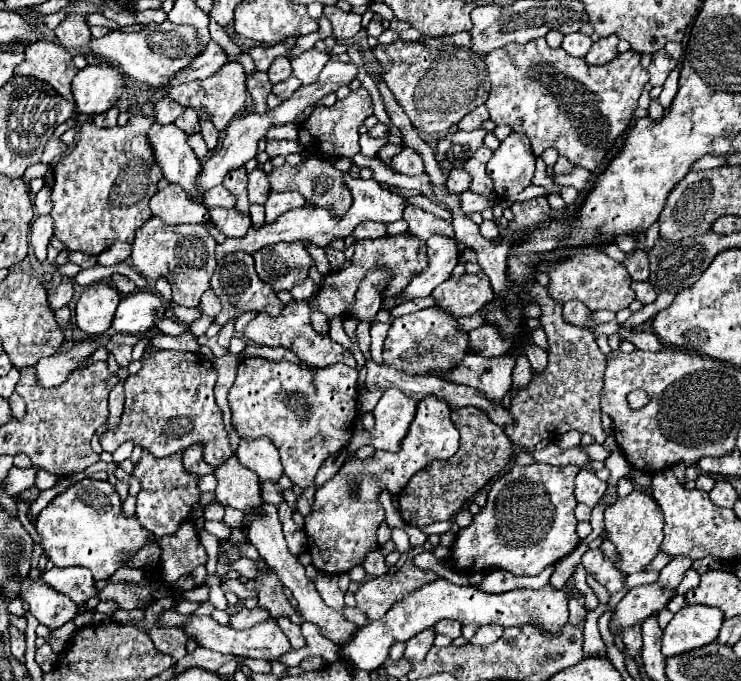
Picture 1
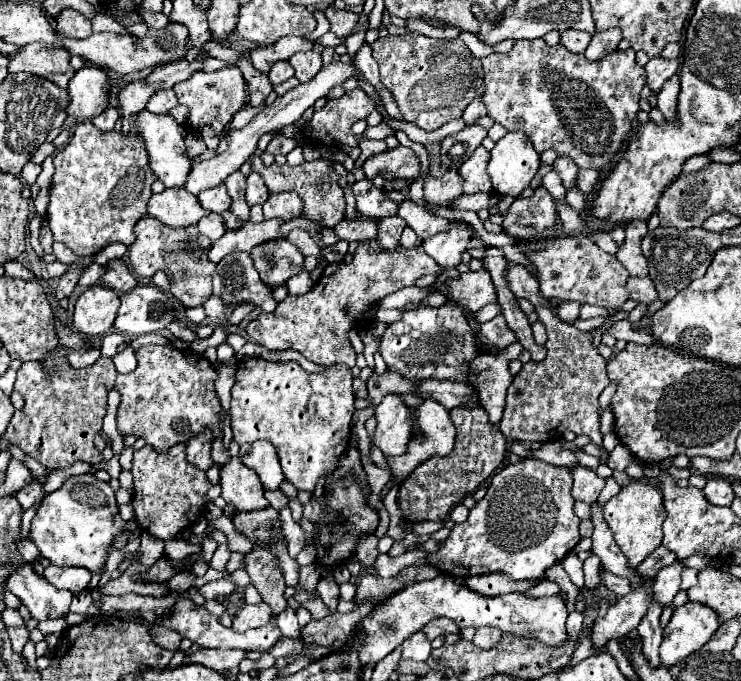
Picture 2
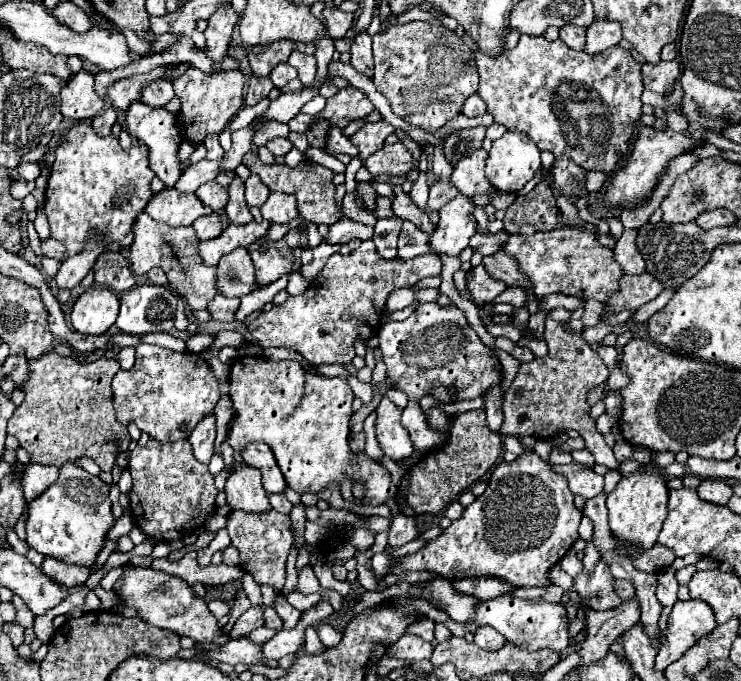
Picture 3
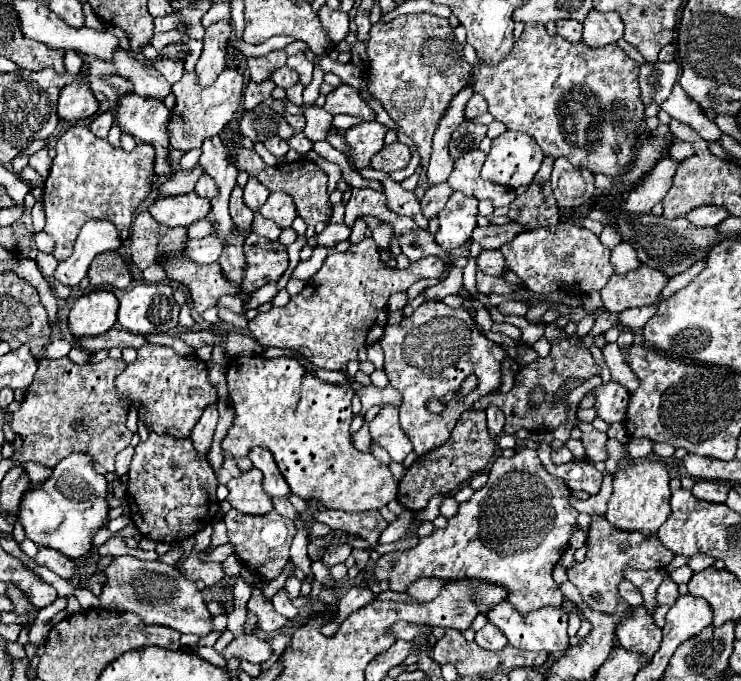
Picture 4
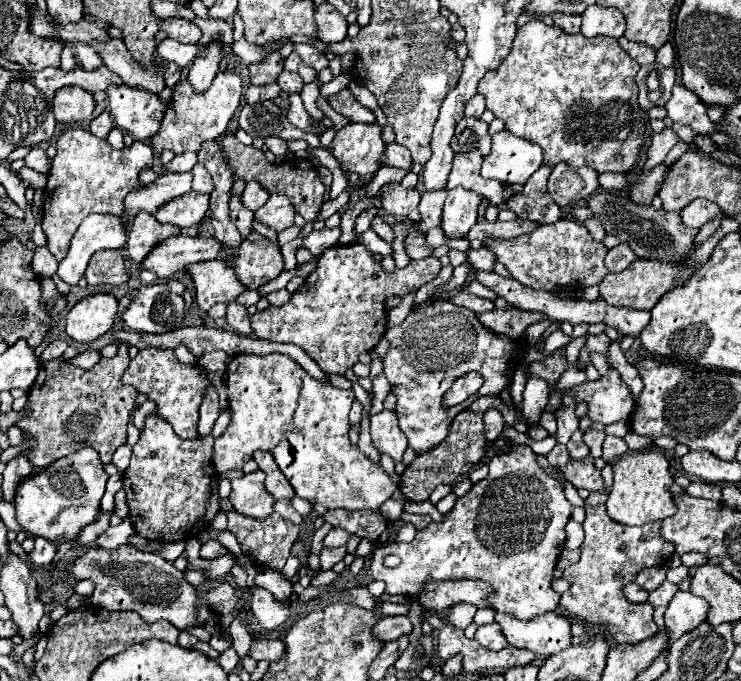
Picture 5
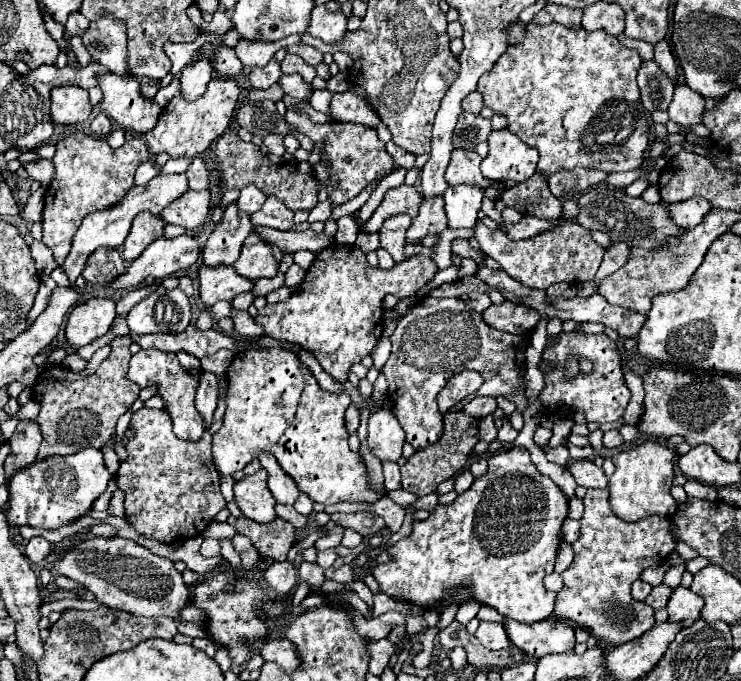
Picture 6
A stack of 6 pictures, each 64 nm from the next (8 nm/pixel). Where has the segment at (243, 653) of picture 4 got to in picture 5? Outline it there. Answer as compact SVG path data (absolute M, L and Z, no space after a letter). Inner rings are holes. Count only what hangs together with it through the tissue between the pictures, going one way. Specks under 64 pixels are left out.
M254 640L248 654L254 660L266 660L266 662L284 660L284 642L282 640Z

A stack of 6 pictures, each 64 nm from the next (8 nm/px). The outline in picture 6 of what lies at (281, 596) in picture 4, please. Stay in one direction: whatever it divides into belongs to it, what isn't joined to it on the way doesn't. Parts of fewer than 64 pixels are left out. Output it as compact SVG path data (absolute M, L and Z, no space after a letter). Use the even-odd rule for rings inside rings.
M284 560L284 562L274 562L266 574L264 580L268 582L268 586L272 590L276 590L280 596L286 596L288 590L296 584L296 566L292 560Z

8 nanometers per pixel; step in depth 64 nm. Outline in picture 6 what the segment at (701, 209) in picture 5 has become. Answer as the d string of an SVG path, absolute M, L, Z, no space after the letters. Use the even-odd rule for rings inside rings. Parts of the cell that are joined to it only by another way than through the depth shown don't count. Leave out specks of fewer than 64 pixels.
M692 198L692 200L684 200L684 202L680 202L680 204L664 204L664 208L668 210L670 220L672 220L676 226L688 230L688 228L698 226L698 224L702 222L704 214L706 214L712 206L710 206L710 202L704 200L704 198Z

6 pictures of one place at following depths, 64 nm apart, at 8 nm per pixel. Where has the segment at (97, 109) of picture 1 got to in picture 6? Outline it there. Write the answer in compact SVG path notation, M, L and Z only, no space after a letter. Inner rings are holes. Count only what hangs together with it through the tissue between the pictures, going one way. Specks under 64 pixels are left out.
M60 86L50 94L52 124L78 124L84 122L92 110L88 90L80 86Z

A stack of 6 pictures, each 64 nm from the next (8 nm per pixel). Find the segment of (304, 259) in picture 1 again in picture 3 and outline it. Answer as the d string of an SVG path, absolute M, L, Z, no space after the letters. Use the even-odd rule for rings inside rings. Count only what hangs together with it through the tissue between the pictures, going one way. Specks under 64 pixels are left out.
M284 240L276 242L276 248L272 246L260 246L250 244L248 246L252 262L254 262L254 270L256 270L256 284L258 286L268 286L270 282L278 280L282 274L290 272L292 268L292 252L288 248L288 244Z

